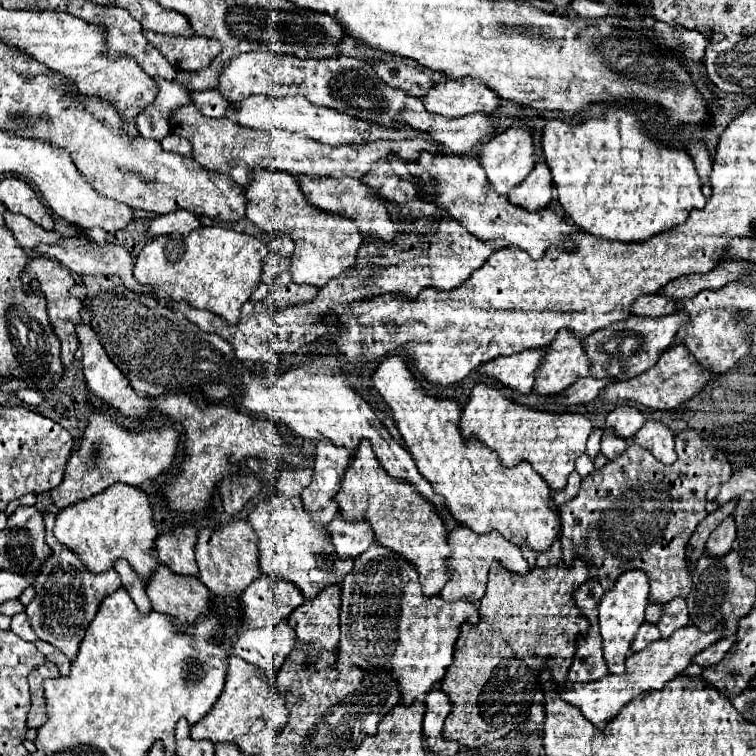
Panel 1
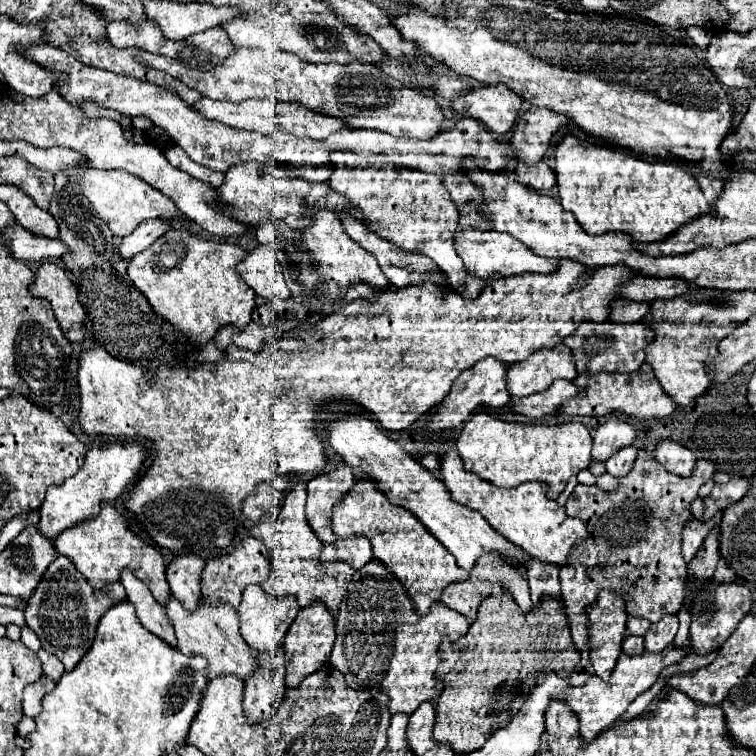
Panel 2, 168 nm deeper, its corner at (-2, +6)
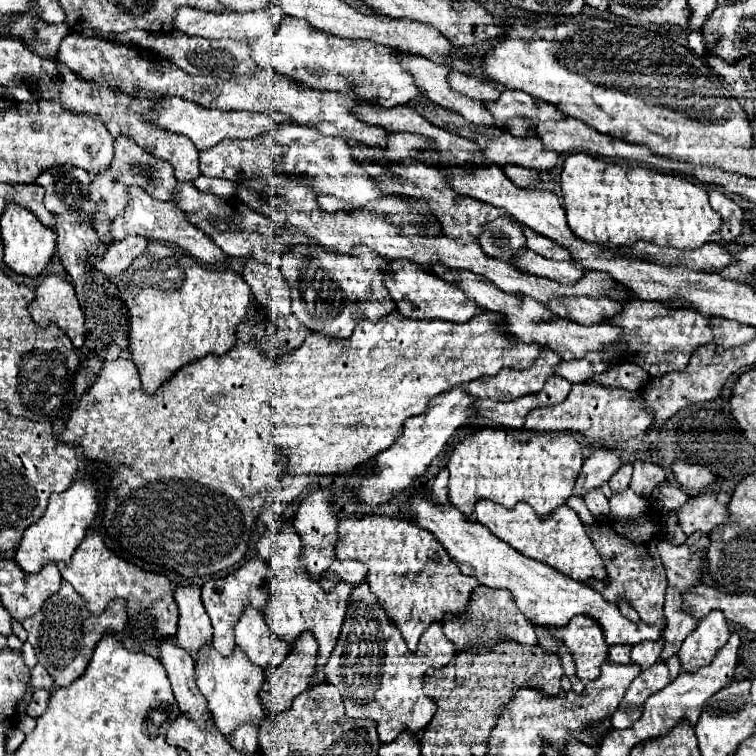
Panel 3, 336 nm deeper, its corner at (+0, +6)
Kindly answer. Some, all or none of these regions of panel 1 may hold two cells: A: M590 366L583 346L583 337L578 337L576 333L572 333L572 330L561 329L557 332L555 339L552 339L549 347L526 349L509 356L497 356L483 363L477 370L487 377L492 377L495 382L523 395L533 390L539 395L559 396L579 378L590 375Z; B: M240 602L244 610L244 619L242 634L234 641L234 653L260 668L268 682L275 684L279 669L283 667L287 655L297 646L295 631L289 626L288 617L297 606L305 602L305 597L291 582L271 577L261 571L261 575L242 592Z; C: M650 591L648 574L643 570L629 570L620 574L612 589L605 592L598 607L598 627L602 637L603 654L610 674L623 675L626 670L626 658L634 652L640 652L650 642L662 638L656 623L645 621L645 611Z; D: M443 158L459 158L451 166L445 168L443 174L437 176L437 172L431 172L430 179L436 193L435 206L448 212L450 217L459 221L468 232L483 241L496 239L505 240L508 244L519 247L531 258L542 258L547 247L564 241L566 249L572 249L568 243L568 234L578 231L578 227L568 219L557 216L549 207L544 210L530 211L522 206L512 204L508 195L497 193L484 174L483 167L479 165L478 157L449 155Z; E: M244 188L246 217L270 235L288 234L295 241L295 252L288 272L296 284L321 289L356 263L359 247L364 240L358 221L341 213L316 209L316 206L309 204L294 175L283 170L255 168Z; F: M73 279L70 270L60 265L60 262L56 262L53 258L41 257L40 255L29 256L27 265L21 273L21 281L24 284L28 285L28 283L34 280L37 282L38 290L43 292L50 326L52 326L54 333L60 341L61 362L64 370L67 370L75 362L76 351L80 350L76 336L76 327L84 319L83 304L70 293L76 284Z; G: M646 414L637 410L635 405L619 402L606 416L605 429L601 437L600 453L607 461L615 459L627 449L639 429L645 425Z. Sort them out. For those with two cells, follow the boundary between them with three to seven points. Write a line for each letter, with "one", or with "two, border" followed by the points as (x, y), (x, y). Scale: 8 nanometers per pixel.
A: two, border (546, 348), (542, 362), (536, 370), (532, 389)
B: two, border (287, 619), (283, 618), (268, 628), (247, 628), (242, 631)
C: two, border (644, 620), (634, 635), (629, 649), (631, 652)
D: one
E: one
F: one
G: two, border (605, 428), (611, 428), (629, 441)

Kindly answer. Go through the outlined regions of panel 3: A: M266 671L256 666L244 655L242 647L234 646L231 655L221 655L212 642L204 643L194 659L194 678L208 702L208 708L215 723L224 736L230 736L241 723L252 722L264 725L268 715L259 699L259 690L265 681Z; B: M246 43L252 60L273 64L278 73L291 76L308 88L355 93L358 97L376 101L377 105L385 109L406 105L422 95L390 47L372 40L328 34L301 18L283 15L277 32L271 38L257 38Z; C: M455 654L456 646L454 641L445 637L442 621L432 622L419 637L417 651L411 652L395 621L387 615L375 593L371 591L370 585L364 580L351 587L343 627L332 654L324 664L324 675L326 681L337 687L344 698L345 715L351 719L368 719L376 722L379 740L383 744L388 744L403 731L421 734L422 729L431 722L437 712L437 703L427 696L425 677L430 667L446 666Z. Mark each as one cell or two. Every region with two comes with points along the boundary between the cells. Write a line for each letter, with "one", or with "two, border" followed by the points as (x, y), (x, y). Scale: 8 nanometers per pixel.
A: one
B: one
C: one

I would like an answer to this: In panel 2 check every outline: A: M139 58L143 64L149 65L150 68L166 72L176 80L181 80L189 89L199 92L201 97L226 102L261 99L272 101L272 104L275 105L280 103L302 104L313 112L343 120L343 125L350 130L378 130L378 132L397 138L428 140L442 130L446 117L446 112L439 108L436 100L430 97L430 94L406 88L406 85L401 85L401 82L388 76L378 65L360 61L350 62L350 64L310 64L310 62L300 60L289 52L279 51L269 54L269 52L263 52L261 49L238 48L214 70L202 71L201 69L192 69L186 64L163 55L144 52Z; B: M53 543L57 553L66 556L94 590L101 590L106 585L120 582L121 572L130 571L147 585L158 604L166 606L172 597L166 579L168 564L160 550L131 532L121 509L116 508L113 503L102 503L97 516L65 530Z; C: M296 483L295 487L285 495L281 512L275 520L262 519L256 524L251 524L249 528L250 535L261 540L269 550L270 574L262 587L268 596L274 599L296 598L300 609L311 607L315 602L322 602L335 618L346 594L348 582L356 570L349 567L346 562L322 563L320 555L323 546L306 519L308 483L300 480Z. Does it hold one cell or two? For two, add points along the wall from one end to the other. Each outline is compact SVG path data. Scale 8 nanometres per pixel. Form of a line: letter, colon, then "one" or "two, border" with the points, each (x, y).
A: one
B: one
C: one

